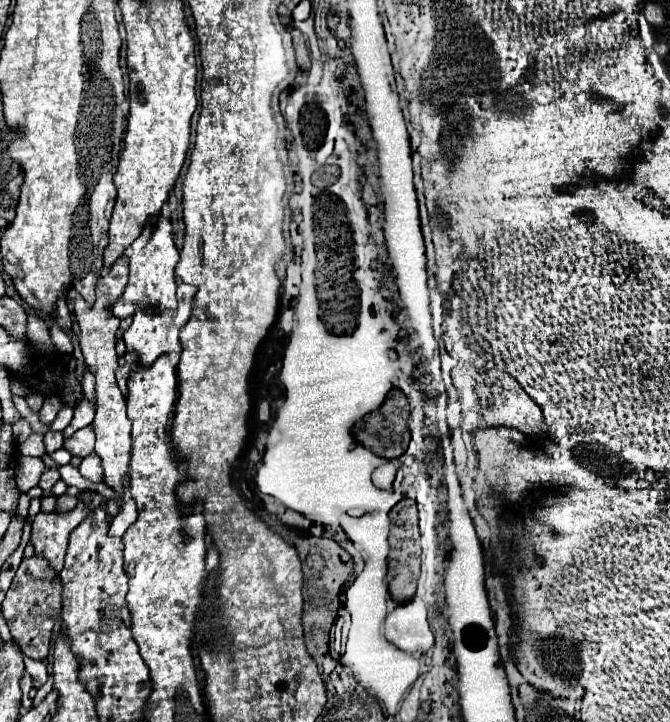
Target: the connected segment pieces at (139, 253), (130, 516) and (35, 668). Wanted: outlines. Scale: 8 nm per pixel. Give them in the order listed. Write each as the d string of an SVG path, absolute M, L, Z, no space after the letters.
M163 215L157 217L155 225L147 225L141 235L131 243L129 247L129 283L123 291L123 295L117 299L113 305L113 315L119 319L125 319L133 315L135 305L139 305L145 311L159 311L165 307L175 307L175 265L179 261L179 251L173 243L173 231L171 231L171 221L165 219Z
M125 497L123 503L121 503L119 513L117 513L117 515L113 517L113 521L111 521L109 535L111 535L111 537L121 537L121 535L127 531L127 527L129 527L131 523L135 523L135 519L137 519L135 501L133 501L131 497Z
M24 655L23 658L25 669L28 671L31 677L36 681L39 681L41 684L44 684L48 679L46 664L42 661L30 659L26 655Z

